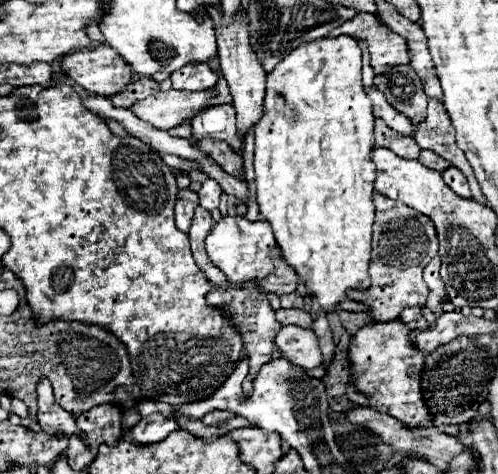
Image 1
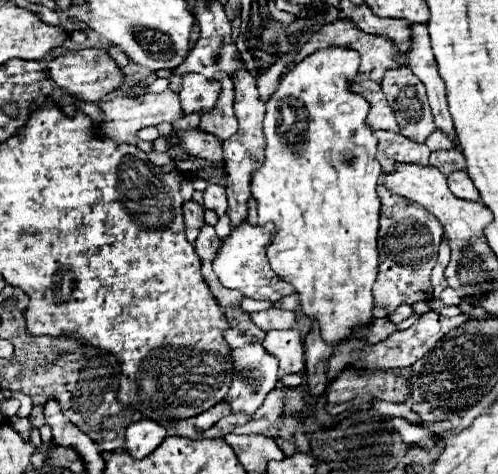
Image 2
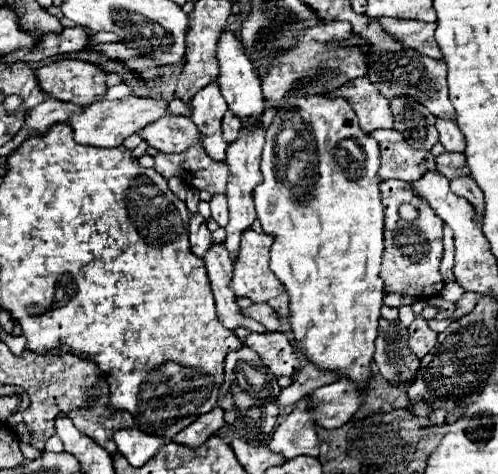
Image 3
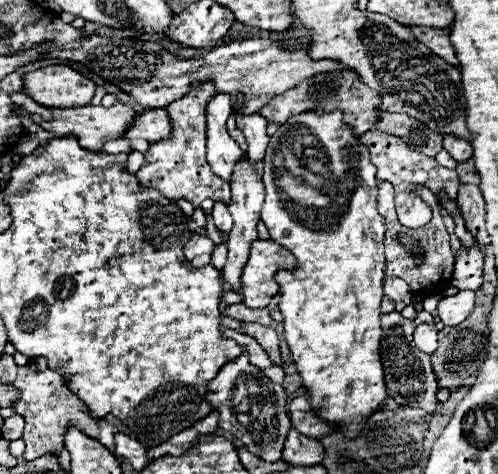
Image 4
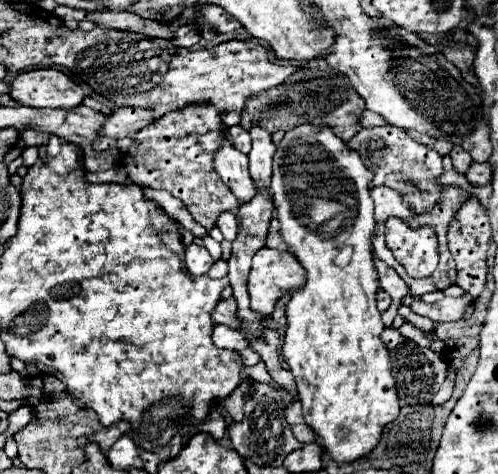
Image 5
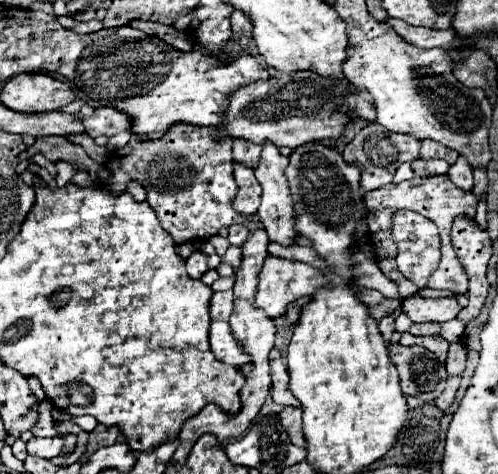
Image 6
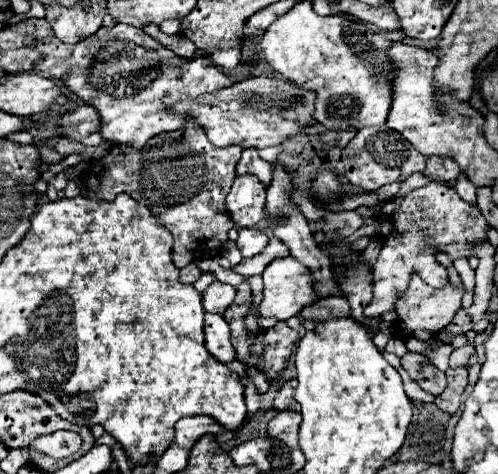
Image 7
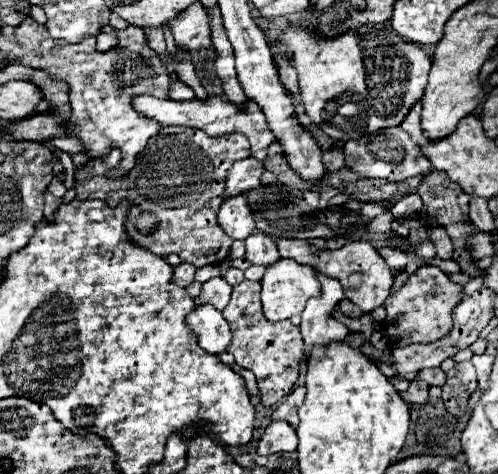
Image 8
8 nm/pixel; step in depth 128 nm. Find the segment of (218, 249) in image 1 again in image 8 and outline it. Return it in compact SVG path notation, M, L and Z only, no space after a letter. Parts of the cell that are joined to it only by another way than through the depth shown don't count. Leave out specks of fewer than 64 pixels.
M282 258L266 270L262 280L262 306L264 316L270 322L280 322L294 314L300 314L308 298L312 296L320 296L320 282L316 280L316 272L310 266L302 266L290 258Z

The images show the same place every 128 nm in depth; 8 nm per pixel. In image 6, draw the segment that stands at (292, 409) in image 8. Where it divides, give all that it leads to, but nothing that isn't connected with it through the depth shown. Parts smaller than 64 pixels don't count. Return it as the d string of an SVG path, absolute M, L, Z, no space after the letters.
M274 348L270 352L270 372L272 372L272 398L276 404L282 406L298 406L298 400L292 396L292 392L288 390L288 364L286 360L282 360L280 352Z

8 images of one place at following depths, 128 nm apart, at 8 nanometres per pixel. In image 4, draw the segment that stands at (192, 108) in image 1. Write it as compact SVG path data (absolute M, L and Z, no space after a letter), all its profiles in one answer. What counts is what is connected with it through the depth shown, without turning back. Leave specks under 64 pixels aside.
M116 102L112 108L104 108L104 106L80 106L80 108L60 108L54 110L50 120L44 120L42 116L34 114L32 122L40 124L44 130L52 132L54 136L76 136L82 148L88 148L90 152L102 152L102 146L106 140L112 138L122 138L126 128L132 124L132 120L136 118L136 112L130 106L124 106L120 102Z

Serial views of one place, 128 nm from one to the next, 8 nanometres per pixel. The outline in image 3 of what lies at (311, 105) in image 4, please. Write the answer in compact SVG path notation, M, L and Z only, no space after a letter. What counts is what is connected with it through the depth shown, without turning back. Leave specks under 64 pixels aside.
M368 78L350 80L326 96L348 100L364 132L372 132L378 128L392 128L394 124L390 102L378 92L378 88Z

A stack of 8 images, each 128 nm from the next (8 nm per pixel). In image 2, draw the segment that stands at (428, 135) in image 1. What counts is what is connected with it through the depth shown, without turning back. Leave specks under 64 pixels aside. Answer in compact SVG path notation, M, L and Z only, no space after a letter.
M434 130L430 136L428 136L428 140L426 140L426 146L430 148L430 150L440 150L440 148L454 148L454 144L452 144L452 140L444 134L444 132L440 132L440 130Z

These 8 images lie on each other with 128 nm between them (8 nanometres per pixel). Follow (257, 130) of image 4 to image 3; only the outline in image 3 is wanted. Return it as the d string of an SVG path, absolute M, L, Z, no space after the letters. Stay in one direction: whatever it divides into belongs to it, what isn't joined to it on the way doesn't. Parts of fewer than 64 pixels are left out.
M222 32L222 38L218 42L218 50L216 50L216 58L220 64L220 76L218 76L218 84L222 88L222 94L228 102L230 112L242 120L244 128L254 128L264 112L264 98L262 98L262 88L260 88L260 78L256 76L252 62L248 60L248 56L244 54L244 48L240 44L240 40L230 34L230 32Z

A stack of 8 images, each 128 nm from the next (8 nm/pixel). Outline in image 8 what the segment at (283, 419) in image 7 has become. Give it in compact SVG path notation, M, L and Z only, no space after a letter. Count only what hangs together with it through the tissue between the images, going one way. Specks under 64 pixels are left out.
M272 422L264 430L264 436L260 438L256 452L260 456L270 456L278 452L292 452L296 450L296 446L298 446L296 430L288 422Z

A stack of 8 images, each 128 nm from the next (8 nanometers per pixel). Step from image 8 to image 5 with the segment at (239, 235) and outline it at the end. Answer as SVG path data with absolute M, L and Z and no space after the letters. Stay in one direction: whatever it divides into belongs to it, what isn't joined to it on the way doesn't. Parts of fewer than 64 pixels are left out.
M224 132L224 144L218 150L214 164L216 164L218 176L230 186L232 194L240 202L252 200L252 196L256 194L256 186L248 174L248 156L230 144L230 138L226 132Z

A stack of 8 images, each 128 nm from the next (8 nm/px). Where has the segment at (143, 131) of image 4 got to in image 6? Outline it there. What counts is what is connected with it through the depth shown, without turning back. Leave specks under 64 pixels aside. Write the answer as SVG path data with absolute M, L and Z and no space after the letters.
M98 106L94 114L82 116L82 124L88 136L114 136L122 130L130 130L130 118L124 112L118 112L110 106Z

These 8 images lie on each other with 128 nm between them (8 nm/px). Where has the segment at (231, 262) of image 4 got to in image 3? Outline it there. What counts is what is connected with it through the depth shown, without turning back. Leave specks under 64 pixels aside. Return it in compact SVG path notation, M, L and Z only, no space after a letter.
M258 124L252 130L240 128L240 138L236 142L232 142L230 148L228 148L226 164L230 168L230 176L228 176L228 192L226 192L226 196L228 196L230 224L226 226L226 232L228 232L226 248L228 248L232 260L236 260L236 256L238 256L242 232L246 232L248 228L252 228L252 222L256 220L256 208L254 208L254 196L252 196L252 192L258 186L258 182L262 180L262 174L260 174L262 146L264 146L264 130L262 130L262 124Z

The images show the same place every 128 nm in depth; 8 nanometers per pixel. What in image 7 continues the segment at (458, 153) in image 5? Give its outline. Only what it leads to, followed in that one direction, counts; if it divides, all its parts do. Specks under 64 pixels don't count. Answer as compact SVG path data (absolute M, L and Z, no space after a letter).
M460 176L454 188L456 188L456 192L458 192L458 196L462 200L466 200L468 204L474 204L476 206L476 186L466 176Z

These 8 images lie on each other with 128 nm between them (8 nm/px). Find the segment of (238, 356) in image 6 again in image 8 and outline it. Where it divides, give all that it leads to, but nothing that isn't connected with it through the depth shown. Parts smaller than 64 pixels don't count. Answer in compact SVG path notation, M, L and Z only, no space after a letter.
M204 304L204 306L196 306L188 316L186 316L186 324L190 328L190 332L194 332L198 344L210 352L210 354L220 354L226 352L232 340L232 332L228 322L224 320L222 312L218 312L216 308Z

